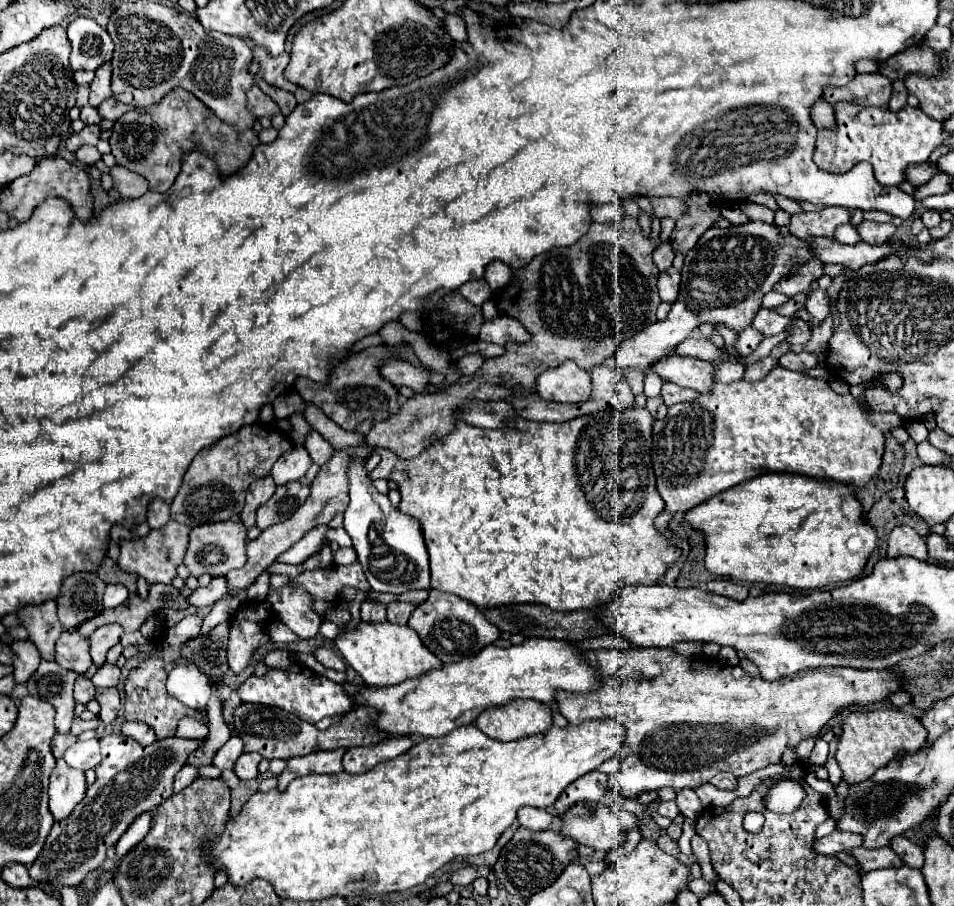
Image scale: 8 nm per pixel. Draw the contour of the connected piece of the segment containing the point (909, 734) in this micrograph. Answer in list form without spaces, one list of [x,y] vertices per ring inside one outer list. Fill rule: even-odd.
[[[878,708],[872,712],[850,712],[842,722],[842,734],[838,738],[836,760],[844,772],[848,784],[862,782],[870,778],[878,768],[886,766],[900,750],[916,752],[926,744],[926,728],[920,718],[896,710],[896,708]]]

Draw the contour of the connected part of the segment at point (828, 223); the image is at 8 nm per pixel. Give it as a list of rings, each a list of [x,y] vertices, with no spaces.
[[[828,206],[820,212],[800,212],[790,218],[790,234],[806,240],[810,236],[832,236],[838,224],[846,224],[850,220],[850,212],[840,206]]]

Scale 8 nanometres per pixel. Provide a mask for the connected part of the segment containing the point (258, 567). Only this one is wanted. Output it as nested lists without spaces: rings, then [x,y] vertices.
[[[334,454],[318,472],[318,476],[314,478],[314,482],[310,484],[310,496],[304,502],[304,506],[300,506],[300,510],[296,510],[296,514],[284,522],[278,522],[276,526],[270,526],[268,530],[262,530],[260,536],[256,540],[250,540],[246,546],[248,552],[248,560],[240,570],[228,572],[226,574],[226,582],[228,582],[228,590],[226,594],[238,594],[240,590],[246,590],[282,552],[286,552],[292,544],[296,544],[308,530],[312,530],[314,526],[320,524],[328,524],[332,520],[334,514],[344,512],[346,504],[348,504],[348,478],[344,474],[344,462],[340,462],[340,454]]]

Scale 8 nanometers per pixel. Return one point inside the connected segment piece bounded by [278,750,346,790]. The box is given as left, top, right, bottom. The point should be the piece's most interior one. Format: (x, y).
(330, 761)

